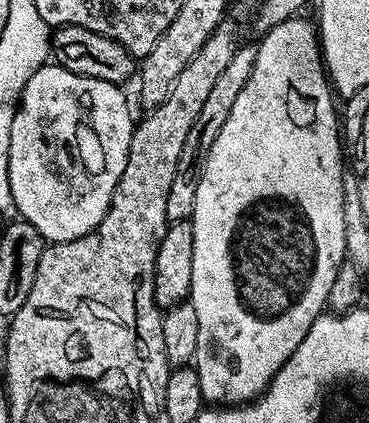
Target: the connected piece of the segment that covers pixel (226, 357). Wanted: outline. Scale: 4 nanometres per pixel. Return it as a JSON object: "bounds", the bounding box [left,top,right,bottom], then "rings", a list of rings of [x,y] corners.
{"bounds":[188,18,346,406],"rings":[[[295,18],[295,19],[293,19],[293,20],[285,20],[285,21],[284,21],[284,22],[280,22],[280,26],[276,26],[276,27],[275,27],[275,28],[273,28],[273,29],[272,29],[272,31],[270,31],[270,32],[268,32],[268,33],[265,33],[265,35],[263,35],[263,36],[262,36],[262,37],[261,37],[261,40],[262,40],[262,44],[261,44],[261,43],[259,43],[259,44],[258,44],[258,45],[257,45],[257,50],[258,50],[258,53],[257,53],[257,54],[256,54],[256,62],[255,62],[255,63],[254,63],[254,69],[253,69],[253,70],[252,70],[252,78],[248,78],[248,82],[244,82],[244,90],[240,90],[240,95],[239,95],[239,96],[238,96],[238,97],[236,97],[236,103],[234,103],[234,105],[232,105],[232,110],[231,110],[231,111],[230,111],[230,113],[229,113],[229,114],[228,114],[228,122],[224,122],[224,126],[223,126],[223,127],[222,127],[222,129],[221,129],[221,130],[220,130],[220,134],[216,134],[216,142],[212,142],[212,150],[211,150],[211,151],[210,151],[210,152],[209,152],[209,154],[207,154],[207,155],[206,155],[206,163],[205,163],[205,164],[203,164],[203,165],[202,165],[202,177],[201,177],[201,178],[200,178],[200,182],[199,182],[199,183],[198,183],[198,185],[197,185],[197,186],[196,186],[196,206],[195,206],[195,207],[194,207],[194,214],[193,214],[193,217],[192,217],[192,223],[193,223],[193,225],[194,225],[194,241],[193,241],[193,242],[192,242],[192,286],[191,286],[191,287],[190,287],[190,295],[189,295],[189,297],[188,297],[188,303],[189,303],[189,304],[191,304],[191,305],[192,305],[192,306],[196,306],[196,319],[198,319],[198,323],[199,323],[199,325],[200,325],[200,335],[199,335],[199,337],[198,337],[198,341],[197,341],[197,342],[196,342],[196,354],[195,354],[195,355],[194,355],[194,359],[193,359],[193,361],[192,361],[192,366],[193,366],[193,368],[194,368],[194,369],[195,369],[195,370],[196,370],[196,374],[197,374],[197,375],[198,375],[198,377],[199,377],[199,378],[200,378],[200,390],[201,390],[201,391],[202,391],[202,398],[203,398],[203,401],[206,401],[206,402],[217,402],[217,403],[218,403],[218,404],[219,404],[219,405],[222,405],[222,406],[237,406],[237,405],[240,405],[240,404],[244,404],[244,403],[247,403],[247,402],[249,402],[249,401],[251,401],[251,400],[257,400],[257,399],[258,399],[258,397],[259,397],[259,396],[261,396],[261,395],[262,395],[262,393],[263,393],[263,392],[265,392],[265,391],[266,391],[266,387],[267,387],[267,386],[269,386],[269,385],[270,385],[270,383],[271,383],[271,382],[272,382],[272,378],[273,378],[273,377],[274,377],[274,376],[275,376],[275,375],[276,375],[276,373],[277,373],[277,372],[278,372],[278,371],[280,371],[280,369],[282,369],[282,367],[283,367],[283,366],[284,366],[284,362],[288,362],[288,358],[292,358],[292,354],[293,354],[293,353],[294,353],[294,351],[295,351],[295,350],[296,350],[296,346],[300,346],[300,342],[304,342],[304,334],[308,334],[308,330],[309,330],[309,329],[310,329],[310,327],[311,327],[311,326],[312,326],[312,322],[316,322],[316,318],[317,318],[317,317],[318,317],[318,316],[321,316],[321,315],[323,315],[323,312],[324,312],[324,309],[325,309],[325,308],[326,308],[326,299],[327,299],[327,298],[328,298],[328,290],[329,290],[329,288],[331,288],[331,286],[332,286],[332,282],[336,282],[336,274],[337,274],[337,273],[338,273],[338,268],[339,268],[339,267],[340,267],[340,265],[342,265],[342,264],[343,264],[343,263],[344,263],[344,261],[345,261],[345,260],[346,260],[346,247],[345,247],[345,246],[344,246],[344,182],[343,182],[343,181],[342,181],[342,178],[343,178],[343,175],[344,175],[344,169],[342,169],[342,168],[341,168],[341,164],[344,164],[344,145],[343,145],[343,142],[342,142],[342,138],[341,138],[341,135],[340,135],[340,112],[339,112],[339,109],[338,109],[338,108],[337,108],[337,107],[336,107],[336,104],[335,104],[335,108],[334,108],[334,100],[335,100],[335,101],[336,101],[336,96],[335,96],[335,93],[334,93],[334,92],[333,92],[333,91],[332,91],[332,85],[331,85],[331,83],[330,83],[330,77],[329,77],[329,76],[327,76],[327,75],[326,75],[326,65],[325,65],[325,63],[324,63],[324,61],[323,61],[323,58],[322,58],[322,46],[321,46],[321,43],[320,43],[320,37],[319,37],[319,34],[318,34],[318,29],[317,29],[317,27],[315,27],[315,25],[314,25],[314,24],[313,24],[313,23],[311,23],[311,21],[310,21],[310,24],[309,24],[309,22],[308,22],[308,21],[306,21],[306,20],[302,20],[302,19],[303,19],[303,18]]]}

